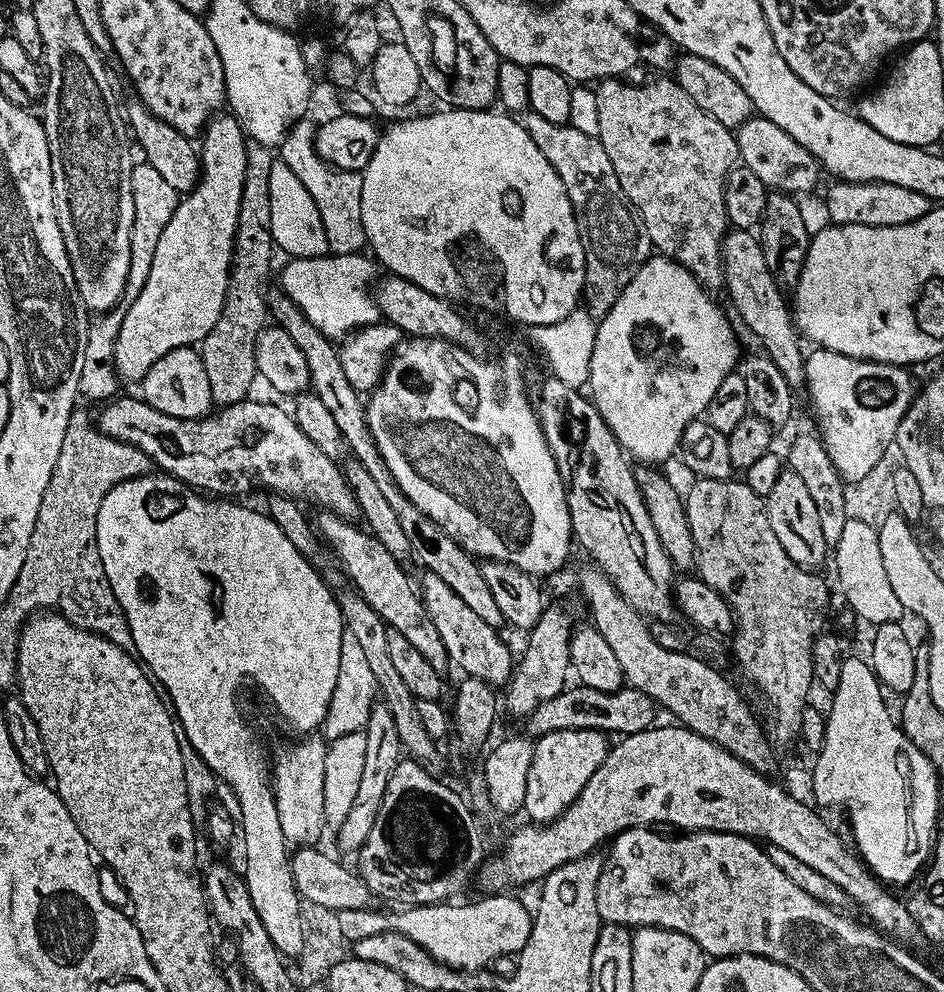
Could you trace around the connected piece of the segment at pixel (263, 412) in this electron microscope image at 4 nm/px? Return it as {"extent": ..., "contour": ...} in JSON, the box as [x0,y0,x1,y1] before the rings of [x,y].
{"extent":[98,396,361,522],"contour":[[[122,396],[107,401],[101,407],[104,409],[100,412],[100,420],[98,419],[99,431],[106,433],[110,438],[137,447],[143,454],[151,456],[153,465],[161,473],[180,480],[189,489],[203,490],[208,494],[232,494],[228,493],[236,488],[236,480],[232,476],[238,475],[239,472],[253,472],[262,483],[269,484],[267,487],[273,492],[289,498],[313,496],[323,511],[332,512],[338,518],[349,522],[361,519],[360,507],[346,482],[341,465],[331,460],[314,442],[310,442],[306,434],[302,434],[291,411],[283,412],[276,404],[263,404],[260,400],[247,398],[236,404],[221,407],[215,414],[209,414],[201,419],[183,420],[154,410],[143,398],[136,397],[135,400],[132,396]]]}

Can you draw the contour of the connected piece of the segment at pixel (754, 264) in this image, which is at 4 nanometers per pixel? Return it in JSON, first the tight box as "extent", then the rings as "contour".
{"extent":[720,230,805,390],"contour":[[[732,230],[724,237],[720,248],[720,257],[724,263],[723,291],[728,291],[728,300],[732,303],[731,311],[740,315],[740,320],[760,339],[763,351],[772,359],[774,366],[782,370],[786,382],[794,390],[804,382],[805,349],[800,349],[801,339],[792,323],[789,303],[777,284],[766,258],[762,254],[759,235],[752,230]]]}

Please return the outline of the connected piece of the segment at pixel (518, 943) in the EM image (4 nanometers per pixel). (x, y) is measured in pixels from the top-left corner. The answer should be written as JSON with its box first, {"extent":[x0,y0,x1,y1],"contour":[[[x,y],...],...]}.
{"extent":[391,894,534,970],"contour":[[[492,894],[488,899],[488,928],[464,928],[464,912],[452,902],[437,902],[423,906],[408,906],[393,918],[391,931],[408,936],[442,964],[456,970],[480,968],[495,956],[519,954],[530,938],[534,919],[530,908],[512,894]]]}

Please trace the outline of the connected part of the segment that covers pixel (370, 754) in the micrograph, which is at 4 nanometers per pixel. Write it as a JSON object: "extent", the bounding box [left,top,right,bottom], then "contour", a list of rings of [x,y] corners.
{"extent":[334,702,402,857],"contour":[[[383,702],[373,704],[368,724],[362,731],[366,738],[362,779],[354,803],[350,806],[350,814],[346,814],[346,822],[342,822],[342,826],[334,832],[336,848],[341,852],[339,853],[341,857],[355,857],[366,842],[366,837],[374,826],[374,818],[378,818],[378,806],[382,806],[382,794],[386,794],[386,782],[390,782],[390,774],[394,774],[394,766],[398,766],[402,759],[398,729],[394,726],[394,718],[390,710]]]}

